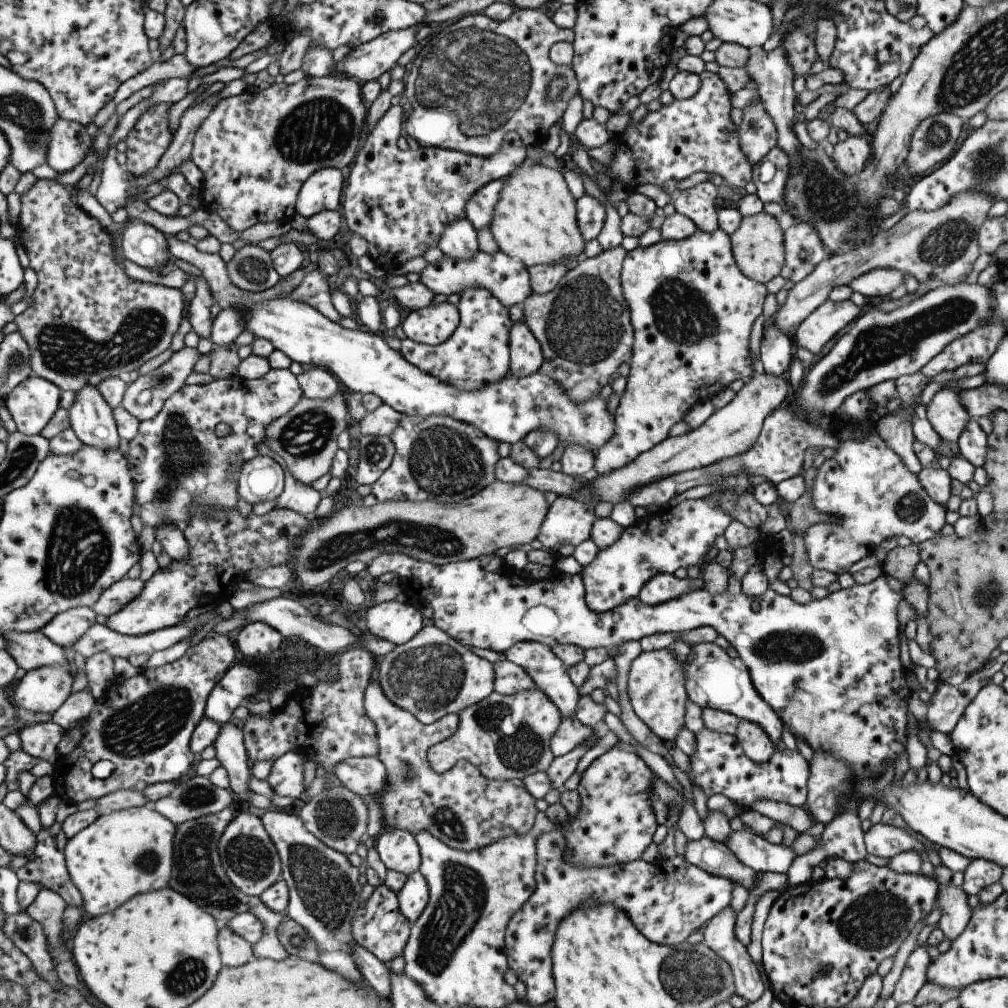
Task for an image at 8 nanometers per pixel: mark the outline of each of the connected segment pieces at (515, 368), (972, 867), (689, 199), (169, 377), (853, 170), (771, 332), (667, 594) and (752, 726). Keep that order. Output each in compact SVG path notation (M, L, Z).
M526 321L514 322L510 329L510 374L526 378L539 371L543 363L543 352L538 340Z
M984 858L971 859L964 873L962 888L967 895L979 894L982 888L988 888L1000 880L1003 868L998 863Z
M706 181L678 191L672 203L676 213L690 218L699 230L711 233L719 229L717 196L718 187L711 181Z
M185 346L175 352L160 367L130 383L125 390L121 405L140 422L154 418L162 410L166 399L170 398L171 394L178 392L185 385L186 378L194 371L195 361L196 349Z
M849 136L847 140L840 141L833 147L834 152L830 158L836 168L846 176L859 175L872 157L869 137Z
M775 325L764 328L760 344L764 370L772 376L787 376L792 361L792 337L778 330Z
M656 574L652 576L638 593L640 602L648 604L648 606L656 606L656 604L664 604L668 600L674 600L686 592L697 591L704 589L704 581L702 577L692 580L687 577L686 579L678 579L672 574Z
M740 719L735 738L742 745L744 754L758 766L765 765L774 754L774 744L759 724Z

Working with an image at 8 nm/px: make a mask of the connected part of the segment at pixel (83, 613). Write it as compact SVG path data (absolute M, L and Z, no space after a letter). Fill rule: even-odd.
M78 607L54 616L42 630L54 644L69 647L76 644L94 624L97 614L92 607Z

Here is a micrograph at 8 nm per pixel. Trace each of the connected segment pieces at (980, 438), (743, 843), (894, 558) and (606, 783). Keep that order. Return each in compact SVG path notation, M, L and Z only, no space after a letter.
M971 419L958 438L960 456L964 457L975 468L983 466L988 452L988 435L980 428L978 421Z
M747 827L739 831L732 830L724 844L728 845L728 850L732 850L744 866L756 872L787 874L797 857L796 851L792 850L794 846L772 844Z
M911 543L905 547L897 546L884 559L882 566L884 573L908 584L914 577L916 564L921 561L919 545Z
M614 745L598 756L581 776L577 787L581 805L578 814L568 814L562 824L566 848L562 859L578 868L602 868L640 859L652 844L658 822L650 794L657 776L637 754Z

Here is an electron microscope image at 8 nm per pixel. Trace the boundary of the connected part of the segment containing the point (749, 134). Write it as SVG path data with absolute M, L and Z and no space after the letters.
M762 99L748 104L743 112L744 117L738 130L740 148L746 160L753 167L758 167L766 154L776 147L776 126L766 112Z

